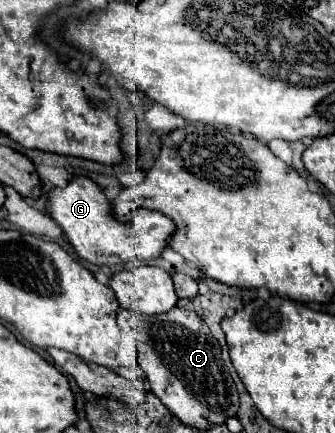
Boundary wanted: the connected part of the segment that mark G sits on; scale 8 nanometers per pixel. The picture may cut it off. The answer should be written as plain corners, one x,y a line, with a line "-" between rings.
86,176
72,178
64,188
48,192
46,210
50,218
62,228
64,238
72,244
76,254
96,266
114,266
128,260
150,260
160,256
174,232
174,222
158,212
138,208
138,224
122,224
112,216
110,200

